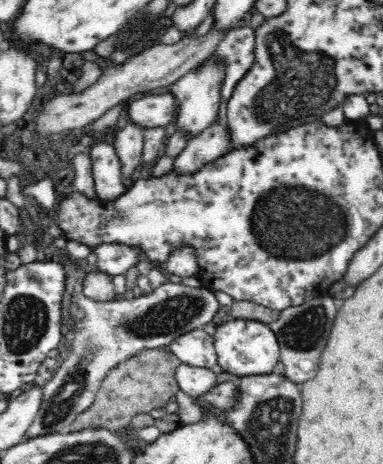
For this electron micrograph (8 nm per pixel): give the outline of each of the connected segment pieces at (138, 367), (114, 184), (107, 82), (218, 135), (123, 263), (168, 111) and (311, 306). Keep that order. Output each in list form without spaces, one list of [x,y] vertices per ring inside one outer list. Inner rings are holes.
[[[145,348],[118,363],[107,373],[94,404],[75,418],[67,432],[105,428],[112,434],[120,435],[132,424],[134,416],[148,414],[154,408],[163,408],[172,396],[178,394],[175,372],[180,364],[180,360],[165,348]]]
[[[95,144],[89,156],[93,165],[95,196],[102,200],[112,200],[124,193],[120,161],[114,146]]]
[[[211,28],[206,35],[199,39],[184,36],[172,45],[163,45],[160,42],[148,49],[143,49],[136,56],[126,60],[124,64],[120,64],[120,66],[110,66],[100,75],[96,82],[82,92],[56,96],[54,100],[44,105],[36,119],[38,134],[42,137],[48,137],[62,131],[82,129],[94,122],[96,118],[104,116],[104,112],[109,110],[110,107],[114,107],[120,102],[127,102],[129,96],[154,90],[155,88],[162,88],[162,86],[170,86],[178,82],[179,78],[186,76],[186,73],[189,73],[190,70],[202,66],[208,58],[211,58],[213,50],[225,34],[226,32],[217,32],[217,30]]]
[[[218,124],[203,131],[196,139],[187,142],[184,151],[174,159],[172,171],[178,175],[195,176],[204,166],[230,152],[228,126]]]
[[[105,243],[95,247],[91,252],[98,259],[95,263],[97,270],[112,277],[124,275],[138,260],[134,248],[119,243]]]
[[[169,93],[144,95],[126,106],[127,122],[138,126],[138,129],[161,128],[170,125],[176,118],[178,103],[174,95]]]
[[[330,294],[324,297],[313,298],[303,302],[300,306],[290,306],[281,310],[278,320],[270,322],[269,327],[276,335],[281,350],[280,360],[284,364],[285,376],[297,384],[302,384],[310,378],[314,378],[320,354],[330,338],[330,330],[334,326],[334,318],[338,308]]]

